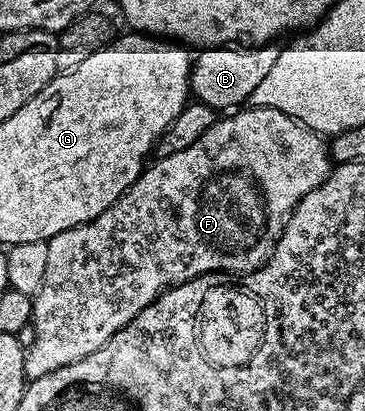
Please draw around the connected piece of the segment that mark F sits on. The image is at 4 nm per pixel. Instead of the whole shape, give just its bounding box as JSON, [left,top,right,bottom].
[23,106,333,380]

